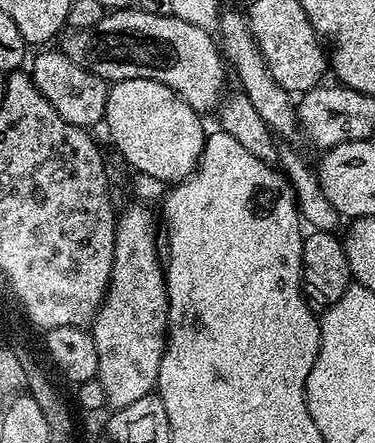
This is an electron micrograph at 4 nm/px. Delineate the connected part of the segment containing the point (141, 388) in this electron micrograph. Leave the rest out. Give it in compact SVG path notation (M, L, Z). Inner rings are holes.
M141 204L129 206L117 216L109 288L91 325L95 350L99 350L96 380L103 386L107 405L113 410L131 406L131 402L139 402L139 398L156 389L159 362L165 353L169 330L169 295L165 289L163 252L157 249L159 220L153 217L151 209Z

